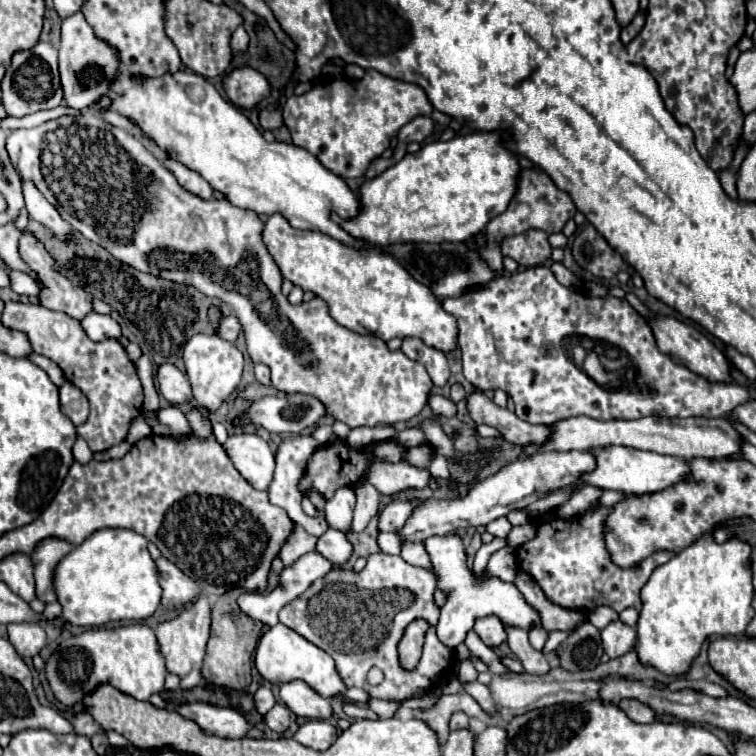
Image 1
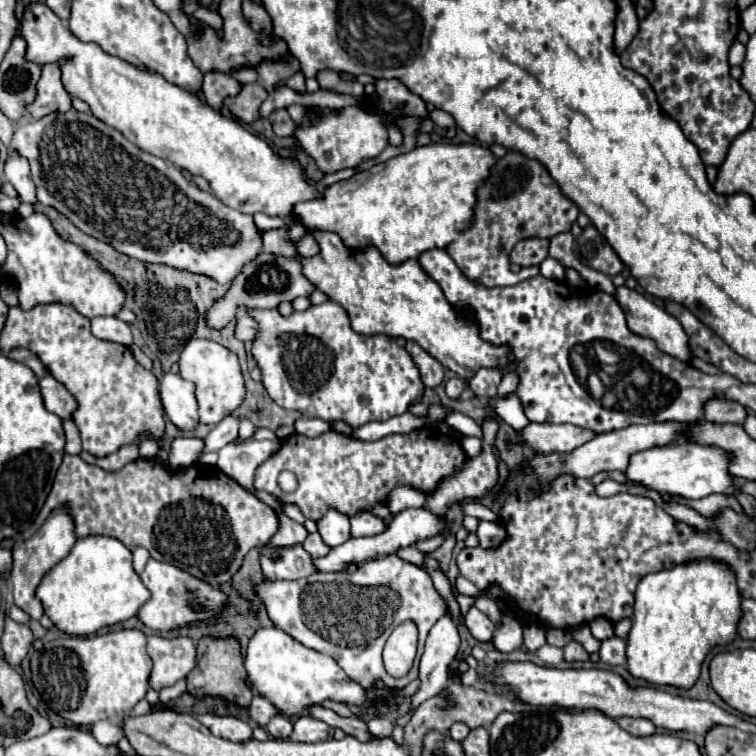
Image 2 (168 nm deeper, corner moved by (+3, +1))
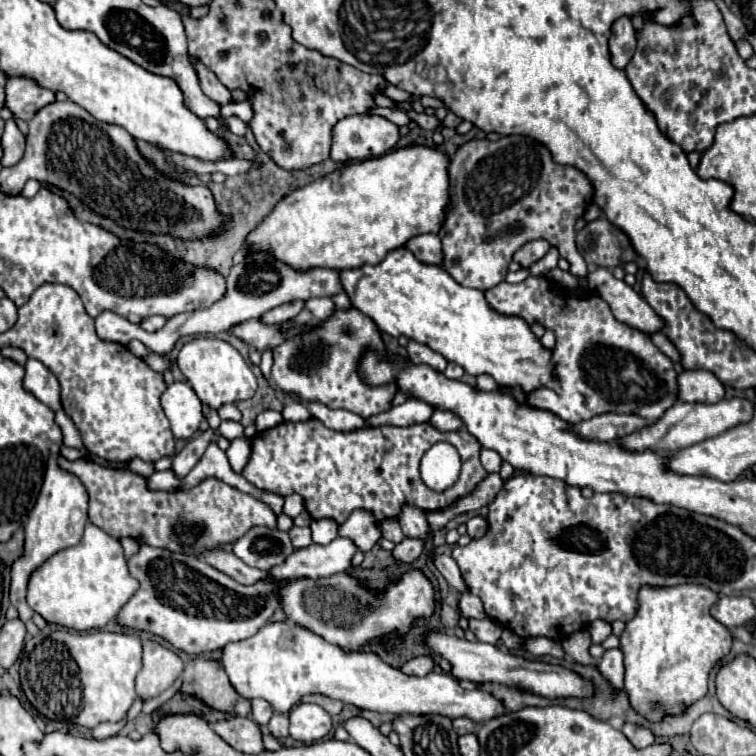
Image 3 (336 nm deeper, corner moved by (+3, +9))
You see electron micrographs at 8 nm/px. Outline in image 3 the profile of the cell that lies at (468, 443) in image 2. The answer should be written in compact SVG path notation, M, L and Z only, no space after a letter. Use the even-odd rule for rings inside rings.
M482 447L482 449L480 449L480 461L482 461L482 465L484 465L484 469L486 469L488 473L498 473L498 471L500 471L502 459L500 459L498 453L494 453L492 449Z

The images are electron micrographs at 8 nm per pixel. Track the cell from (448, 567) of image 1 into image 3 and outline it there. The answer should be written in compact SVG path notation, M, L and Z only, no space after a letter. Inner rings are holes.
M420 655L420 657L410 659L408 663L404 663L402 671L404 671L406 675L424 677L424 675L428 675L434 667L436 667L436 663L434 663L434 657L432 657L432 655Z

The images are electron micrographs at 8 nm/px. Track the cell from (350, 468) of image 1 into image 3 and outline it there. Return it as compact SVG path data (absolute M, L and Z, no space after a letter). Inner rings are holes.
M318 419L304 423L284 421L254 437L250 461L246 463L242 475L252 485L270 493L278 493L282 497L292 493L302 495L306 511L312 519L334 519L344 523L350 517L350 511L360 507L382 521L386 517L398 517L404 503L430 511L442 509L442 505L450 505L454 497L470 493L470 489L486 477L478 453L478 439L468 431L442 433L430 423L410 427L364 427L340 433L328 429ZM438 441L452 443L462 459L458 481L442 493L428 489L420 477L420 459Z

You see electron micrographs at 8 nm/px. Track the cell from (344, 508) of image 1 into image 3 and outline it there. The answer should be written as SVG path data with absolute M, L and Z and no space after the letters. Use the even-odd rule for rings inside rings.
M318 519L318 521L312 521L310 523L310 529L312 529L314 543L318 543L318 545L326 545L334 537L338 537L338 523L334 519Z

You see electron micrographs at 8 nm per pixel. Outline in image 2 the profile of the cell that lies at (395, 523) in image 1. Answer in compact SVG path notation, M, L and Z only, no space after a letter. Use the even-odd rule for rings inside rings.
M362 511L362 513L356 513L352 519L350 519L350 535L352 537L374 537L378 533L382 533L386 529L384 521L368 511Z

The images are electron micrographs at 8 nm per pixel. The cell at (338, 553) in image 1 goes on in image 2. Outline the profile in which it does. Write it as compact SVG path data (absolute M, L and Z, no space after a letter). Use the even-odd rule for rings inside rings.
M318 533L308 535L306 541L302 543L302 547L304 547L312 557L322 557L322 555L326 555L326 553L330 551L330 547L324 545L324 541L322 541L322 537L320 537Z

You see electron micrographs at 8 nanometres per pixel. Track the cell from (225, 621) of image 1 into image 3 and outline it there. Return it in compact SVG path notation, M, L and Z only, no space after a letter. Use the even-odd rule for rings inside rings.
M194 657L188 661L182 673L180 691L202 699L206 705L218 711L236 713L242 717L250 713L250 701L236 693L226 677L222 663L216 659Z

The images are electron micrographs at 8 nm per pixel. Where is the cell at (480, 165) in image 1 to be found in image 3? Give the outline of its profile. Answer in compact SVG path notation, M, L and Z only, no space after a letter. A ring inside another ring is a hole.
M408 145L382 157L352 163L336 175L324 175L286 195L246 241L250 243L250 249L270 251L280 261L294 265L294 269L328 267L340 271L358 269L366 263L376 265L390 251L404 247L408 239L422 233L438 233L442 229L446 221L446 207L450 203L448 167L450 155L438 147L426 145Z

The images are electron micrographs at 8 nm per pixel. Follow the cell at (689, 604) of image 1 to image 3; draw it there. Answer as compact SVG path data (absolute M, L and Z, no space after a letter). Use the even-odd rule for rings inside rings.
M706 585L640 587L636 617L626 623L620 635L626 665L624 689L640 715L658 721L666 713L680 713L684 705L692 705L706 695L710 669L732 647L730 631L710 615L710 607L718 599L720 595Z

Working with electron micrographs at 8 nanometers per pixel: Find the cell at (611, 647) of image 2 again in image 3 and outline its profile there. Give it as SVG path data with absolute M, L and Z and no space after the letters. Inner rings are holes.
M608 649L600 661L600 671L602 675L616 687L622 687L624 681L624 661L622 661L622 651L620 649Z

